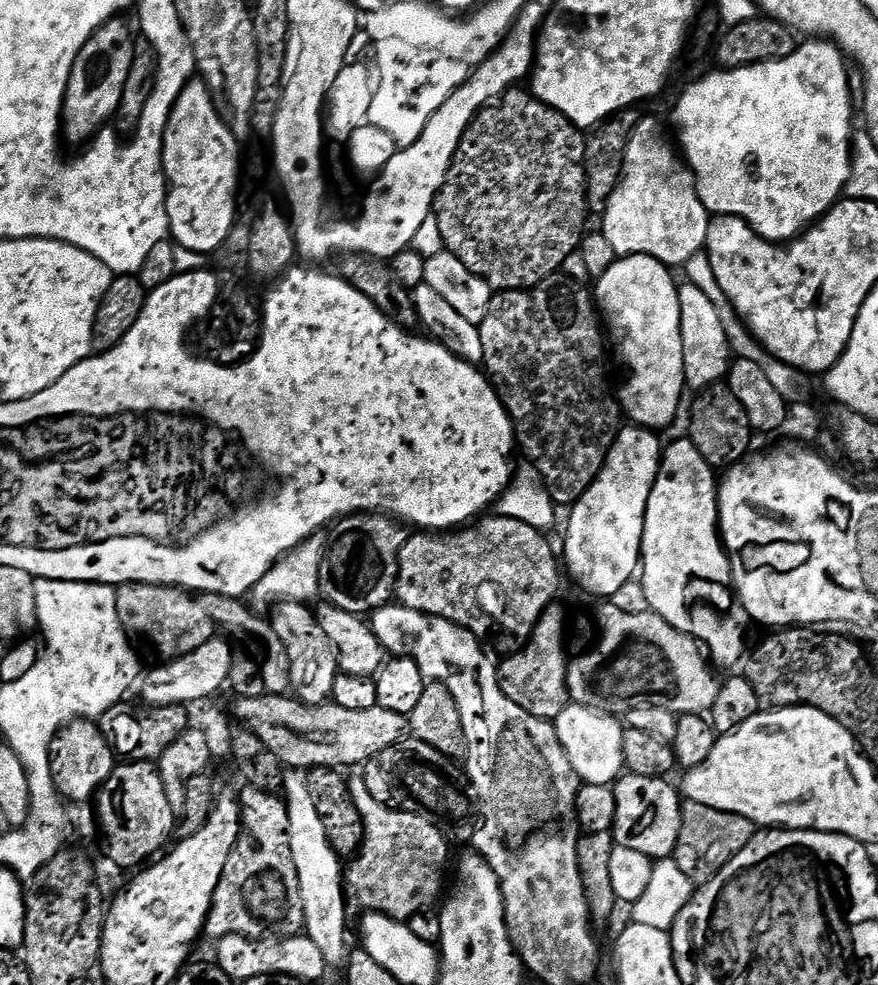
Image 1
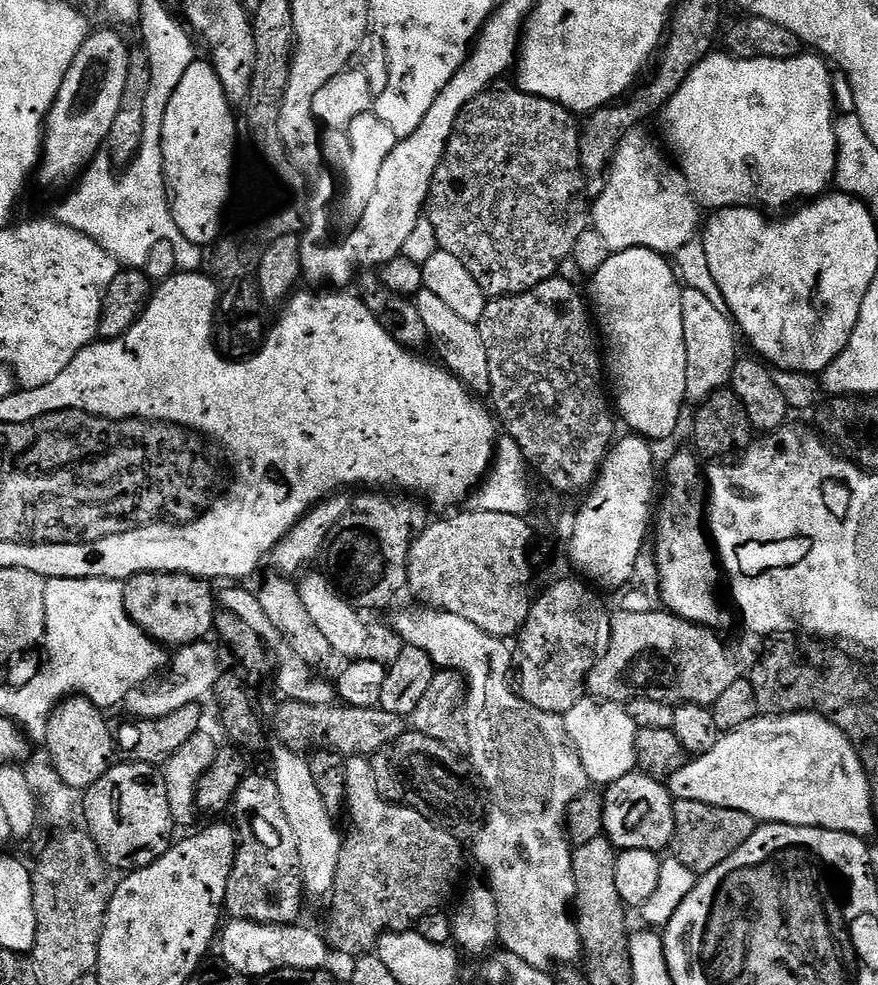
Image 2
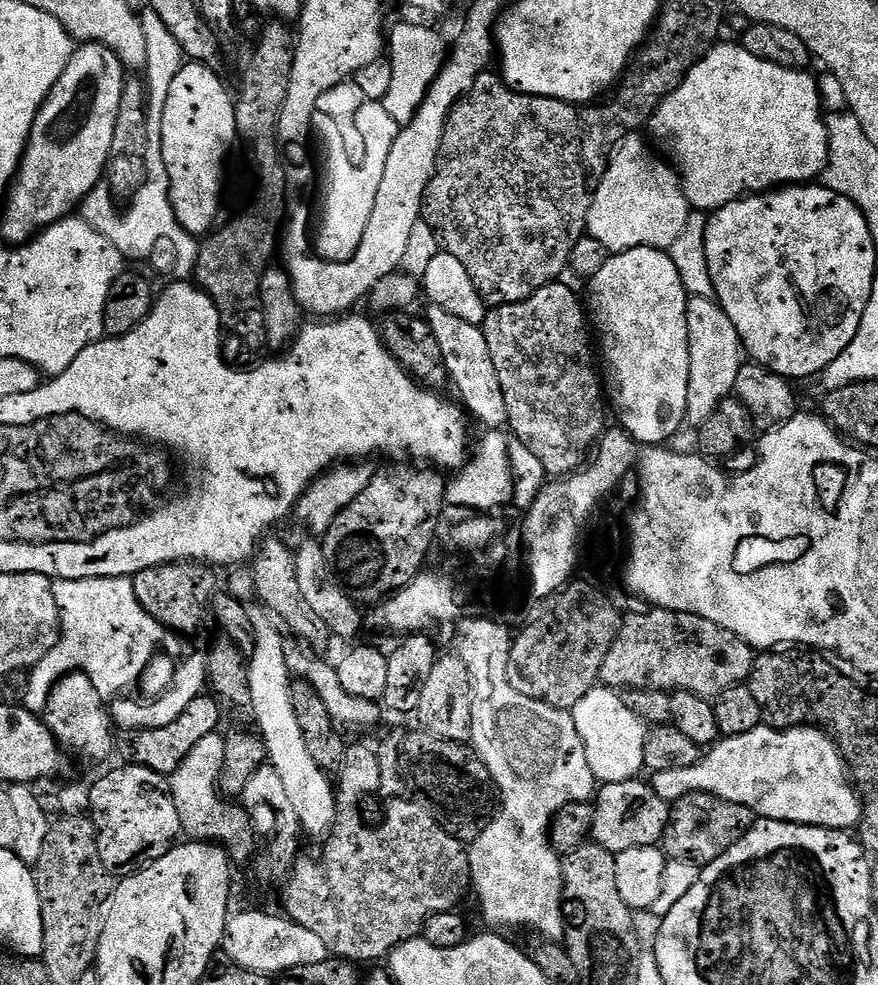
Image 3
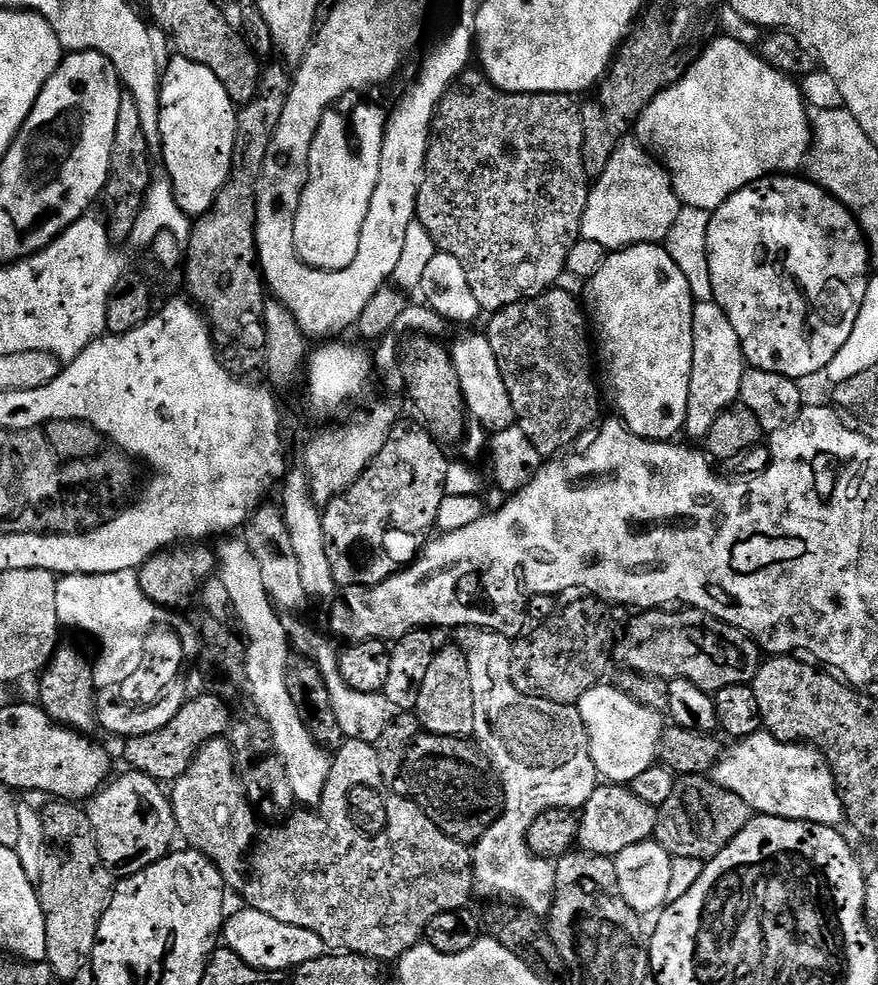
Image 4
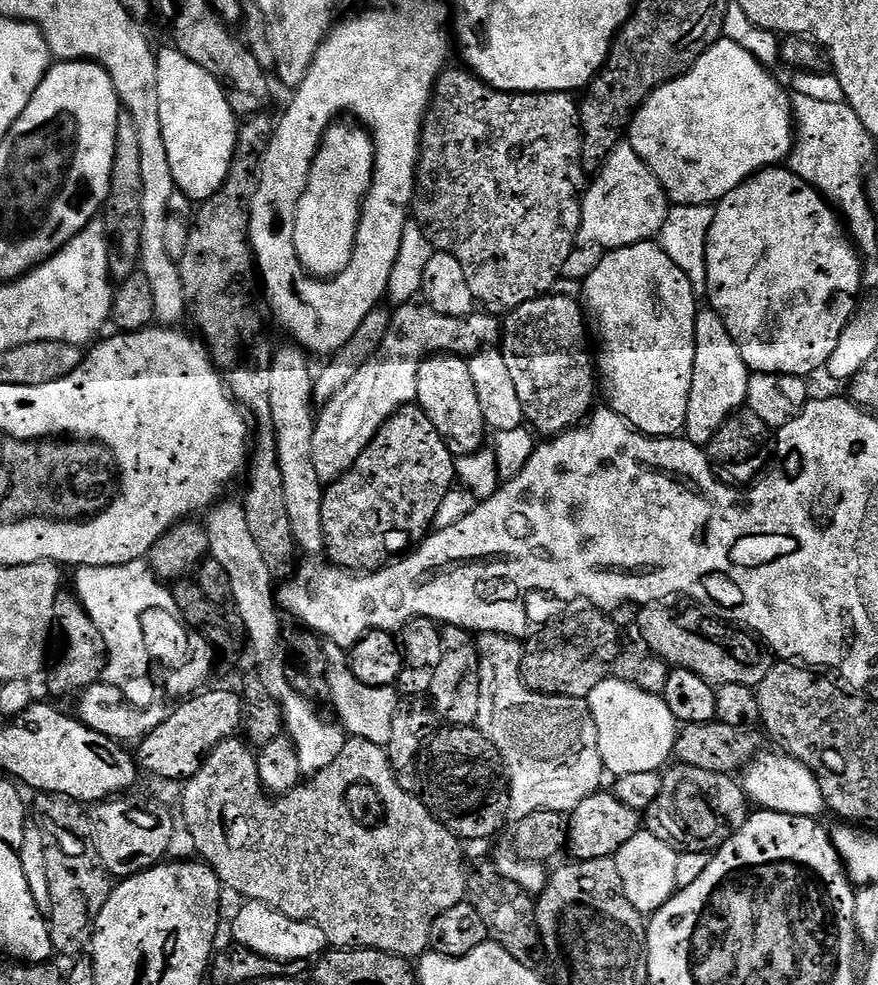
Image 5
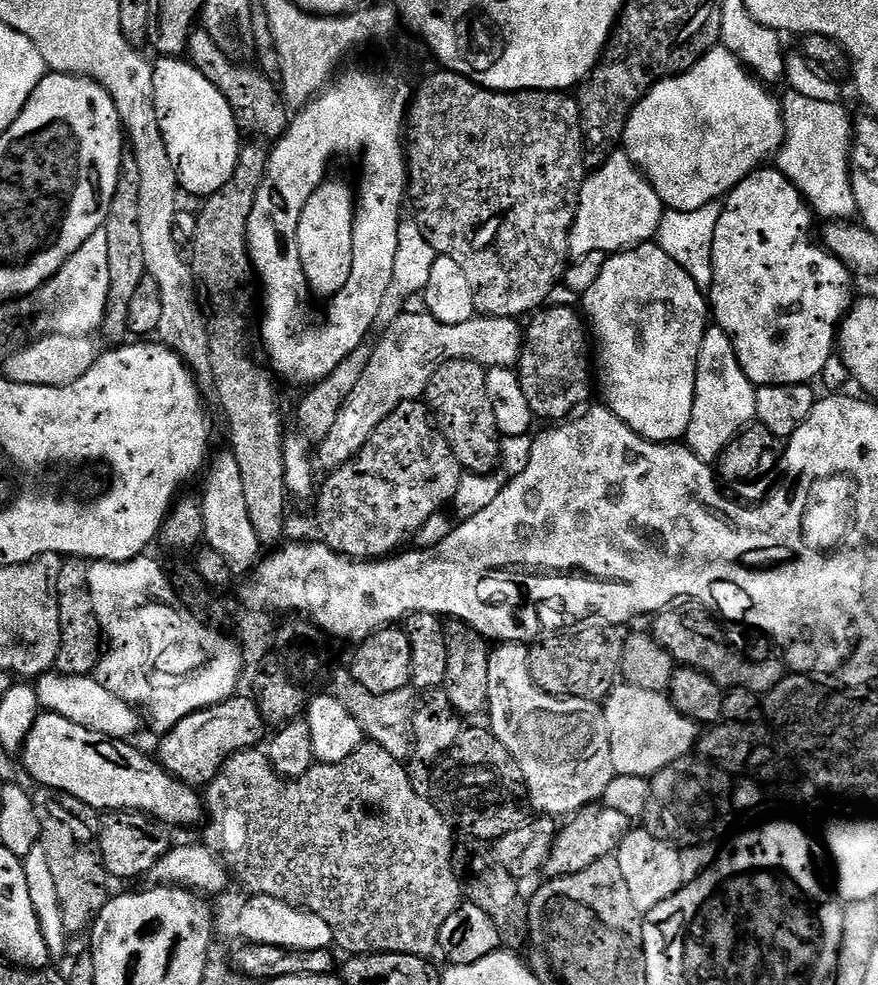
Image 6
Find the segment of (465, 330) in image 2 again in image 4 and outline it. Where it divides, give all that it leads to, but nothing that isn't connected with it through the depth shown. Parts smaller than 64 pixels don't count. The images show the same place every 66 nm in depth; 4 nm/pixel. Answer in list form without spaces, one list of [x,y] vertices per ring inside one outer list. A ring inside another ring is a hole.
[[[470,334],[460,338],[451,344],[450,351],[455,370],[458,371],[459,384],[462,386],[465,407],[469,415],[488,432],[495,433],[515,425],[516,411],[510,400],[498,358],[494,355],[494,348],[490,346],[487,335]]]

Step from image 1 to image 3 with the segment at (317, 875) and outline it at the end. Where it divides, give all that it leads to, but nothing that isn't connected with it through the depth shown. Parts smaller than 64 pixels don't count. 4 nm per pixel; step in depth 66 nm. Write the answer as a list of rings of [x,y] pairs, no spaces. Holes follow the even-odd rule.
[[[271,619],[268,620],[255,621],[256,645],[248,660],[250,694],[254,698],[254,724],[260,727],[258,735],[268,751],[267,763],[278,770],[278,778],[282,778],[282,786],[290,798],[290,806],[294,806],[294,814],[298,814],[301,829],[312,836],[324,838],[336,827],[334,784],[306,750],[302,728],[294,710],[290,680],[286,675],[286,640],[280,637],[281,629]]]

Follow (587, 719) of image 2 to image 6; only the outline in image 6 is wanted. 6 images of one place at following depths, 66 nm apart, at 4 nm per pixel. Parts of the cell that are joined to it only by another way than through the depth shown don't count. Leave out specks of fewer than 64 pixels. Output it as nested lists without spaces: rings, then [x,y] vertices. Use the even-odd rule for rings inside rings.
[[[625,682],[618,684],[602,703],[615,775],[651,778],[670,762],[683,760],[697,747],[697,721],[683,716],[663,691],[640,689]]]

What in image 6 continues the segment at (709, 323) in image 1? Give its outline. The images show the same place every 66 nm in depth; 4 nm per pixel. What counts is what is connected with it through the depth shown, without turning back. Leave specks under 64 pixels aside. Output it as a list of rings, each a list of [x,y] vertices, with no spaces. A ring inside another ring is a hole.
[[[715,326],[705,327],[700,339],[700,349],[696,355],[696,381],[692,394],[692,409],[688,414],[688,424],[682,437],[683,443],[701,460],[715,461],[725,447],[745,424],[756,420],[756,388],[742,370],[736,357],[734,346],[725,332]]]

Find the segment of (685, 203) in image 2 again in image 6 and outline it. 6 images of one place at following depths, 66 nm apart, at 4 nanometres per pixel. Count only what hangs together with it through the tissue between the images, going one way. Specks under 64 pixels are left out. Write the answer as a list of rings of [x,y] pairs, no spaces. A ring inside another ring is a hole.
[[[617,150],[591,176],[592,173],[579,185],[574,215],[571,217],[572,228],[570,224],[566,232],[567,247],[569,249],[572,247],[577,257],[588,258],[593,254],[600,254],[596,252],[604,252],[603,254],[623,252],[626,248],[635,248],[637,244],[651,241],[657,235],[660,219],[666,211],[664,203],[658,198],[654,186],[650,186],[648,179],[636,169],[634,162],[629,160],[627,152]]]

